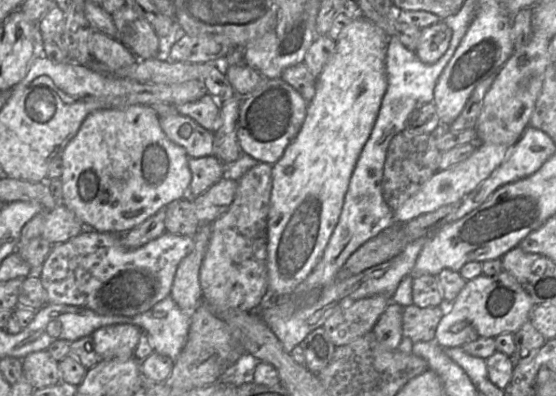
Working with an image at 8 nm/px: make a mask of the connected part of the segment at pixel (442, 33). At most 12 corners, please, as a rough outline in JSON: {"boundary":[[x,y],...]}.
{"boundary":[[440,20],[421,29],[415,53],[426,64],[447,51],[452,30]]}

